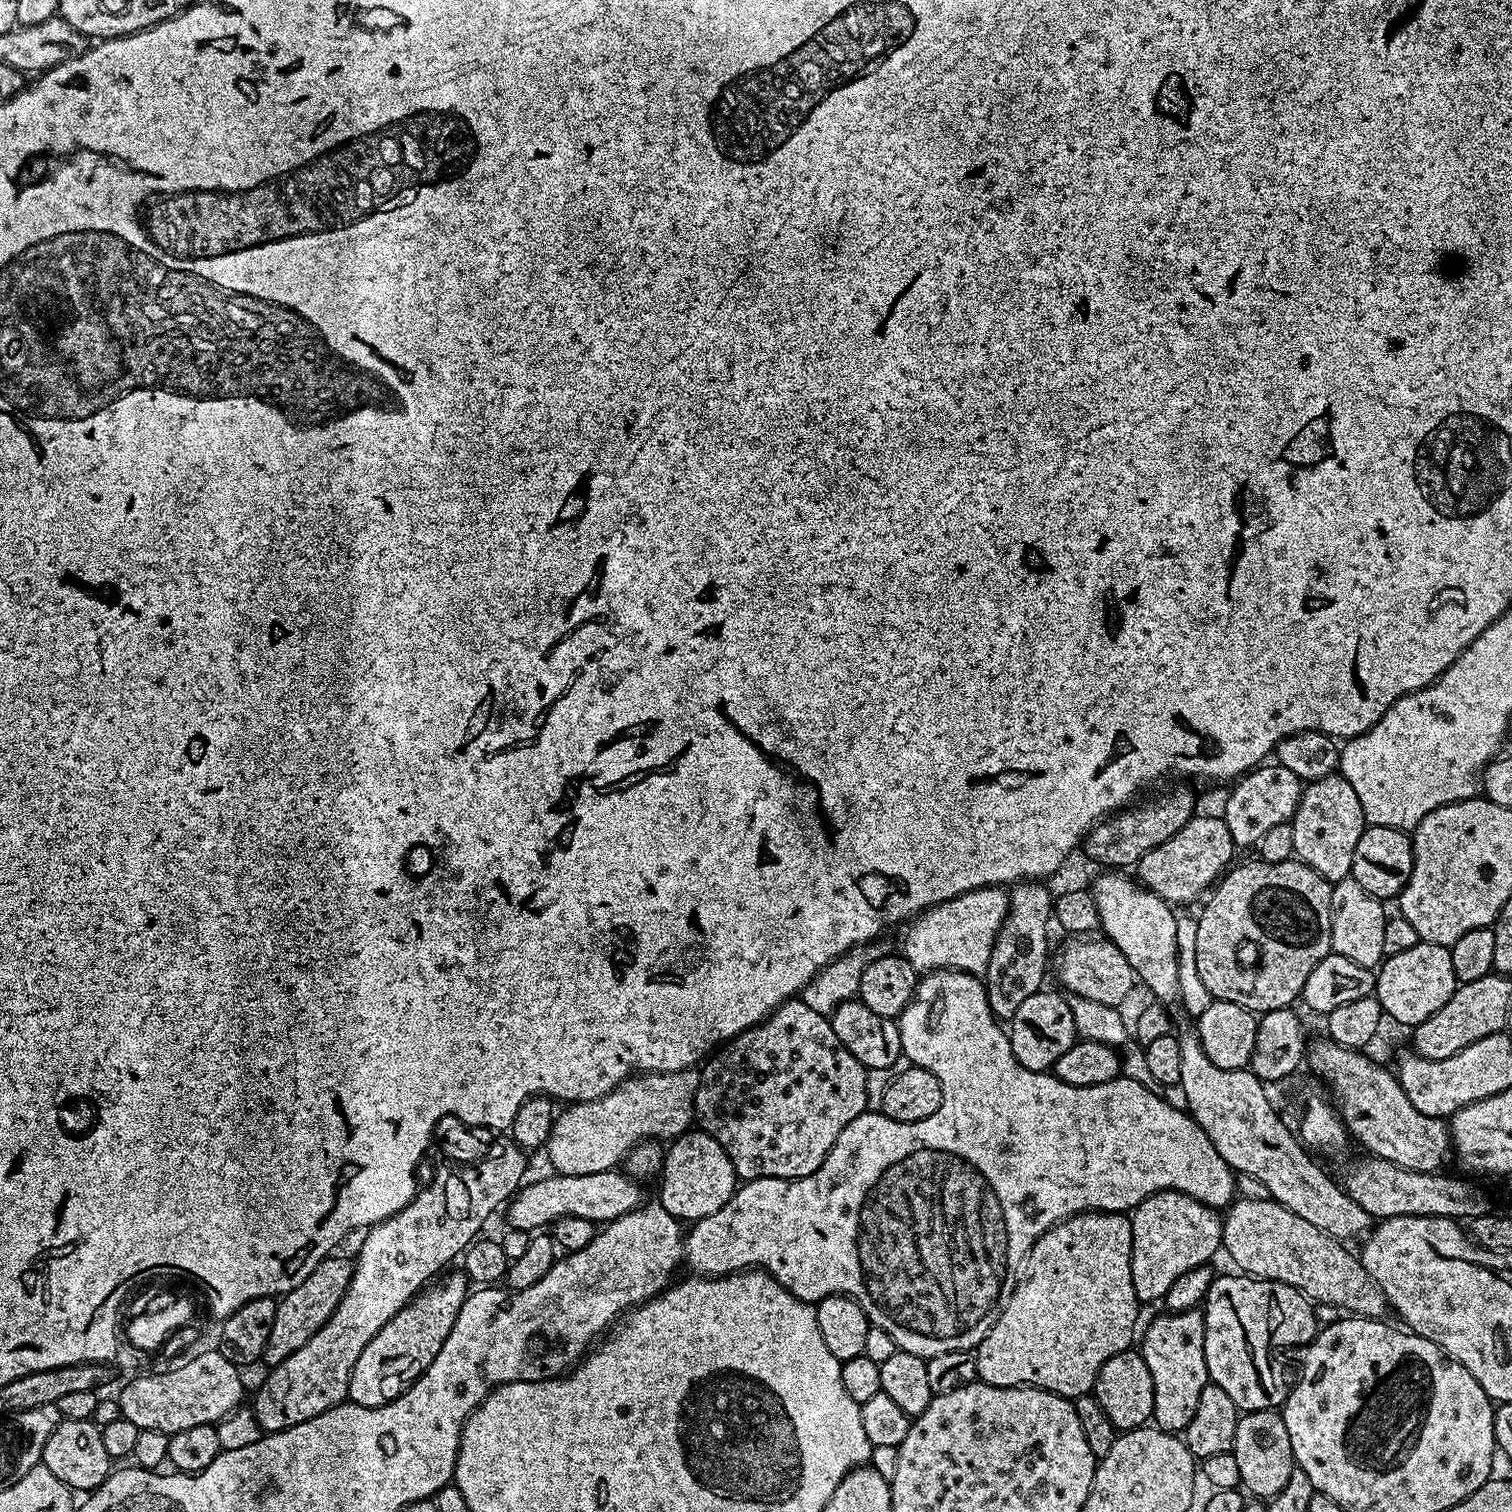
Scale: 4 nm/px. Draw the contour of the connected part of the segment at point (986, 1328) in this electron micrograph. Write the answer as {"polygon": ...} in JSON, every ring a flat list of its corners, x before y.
{"polygon":[[936,970,925,976,928,977,919,981,914,1002,900,1013,898,1027,903,1059,908,1059,915,1067,930,1070,930,1074,934,1074,934,1078,942,1082,942,1106,938,1106,936,1113,913,1124,890,1120,883,1114,859,1116,857,1120,850,1122,850,1126,846,1126,846,1130,842,1130,842,1134,838,1134,838,1142,834,1142,830,1154,812,1176,803,1176,801,1180,793,1181,758,1178,741,1183,730,1202,726,1202,726,1206,722,1206,718,1214,710,1214,691,1225,692,1233,684,1244,684,1252,688,1255,691,1271,709,1278,726,1276,729,1272,739,1272,755,1266,775,1276,777,1282,800,1300,818,1302,827,1296,851,1296,862,1306,871,1327,886,1330,896,1339,899,1351,927,1358,946,1352,972,1352,980,1345,982,1338,992,1329,994,1309,1005,1291,1004,1279,1008,1276,1008,1263,1019,1265,1037,1238,1052,1225,1075,1216,1077,1212,1095,1210,1128,1214,1148,1196,1169,1190,1185,1192,1195,1200,1209,1204,1211,1208,1224,1210,1237,1195,1237,1177,1232,1167,1218,1154,1218,1150,1214,1150,1202,1126,1198,1126,1198,1122,1187,1111,1171,1108,1162,1097,1155,1096,1152,1088,1127,1078,1079,1088,1062,1082,1051,1071,1026,1070,1026,1066,1022,1066,1018,1058,1014,1058,1009,1033,992,1012,985,981,979,975,963,970]]}

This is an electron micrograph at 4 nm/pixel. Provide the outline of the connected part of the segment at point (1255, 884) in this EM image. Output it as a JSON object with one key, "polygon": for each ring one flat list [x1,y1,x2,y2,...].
{"polygon":[[1297,858,1235,868,1215,885,1216,893,1209,898,1196,924,1196,976,1209,992,1209,997,1234,1002,1253,1014,1276,1012,1300,1000,1310,970,1314,970,1314,966,1332,951,1334,884]]}

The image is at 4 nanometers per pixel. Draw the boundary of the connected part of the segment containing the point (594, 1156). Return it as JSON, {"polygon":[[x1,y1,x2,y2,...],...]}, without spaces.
{"polygon":[[699,1071,646,1072,632,1074,619,1081,611,1092,596,1100,582,1100,567,1105,564,1113,557,1115,552,1122,552,1133,546,1145,548,1160,561,1176,585,1176,609,1172,615,1169,634,1147,645,1142,671,1141,689,1131,694,1120,696,1091,700,1081]]}

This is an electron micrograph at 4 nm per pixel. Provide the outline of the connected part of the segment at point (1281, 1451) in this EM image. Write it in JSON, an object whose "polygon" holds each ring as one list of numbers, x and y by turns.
{"polygon":[[1270,1408,1246,1412,1240,1416,1238,1426,1234,1430,1231,1452,1234,1458,1238,1458,1241,1485,1249,1493,1252,1491,1251,1495,1256,1498,1271,1498,1278,1495,1282,1486,1286,1486,1286,1478,1290,1478,1294,1467,1286,1422,1279,1411]]}

